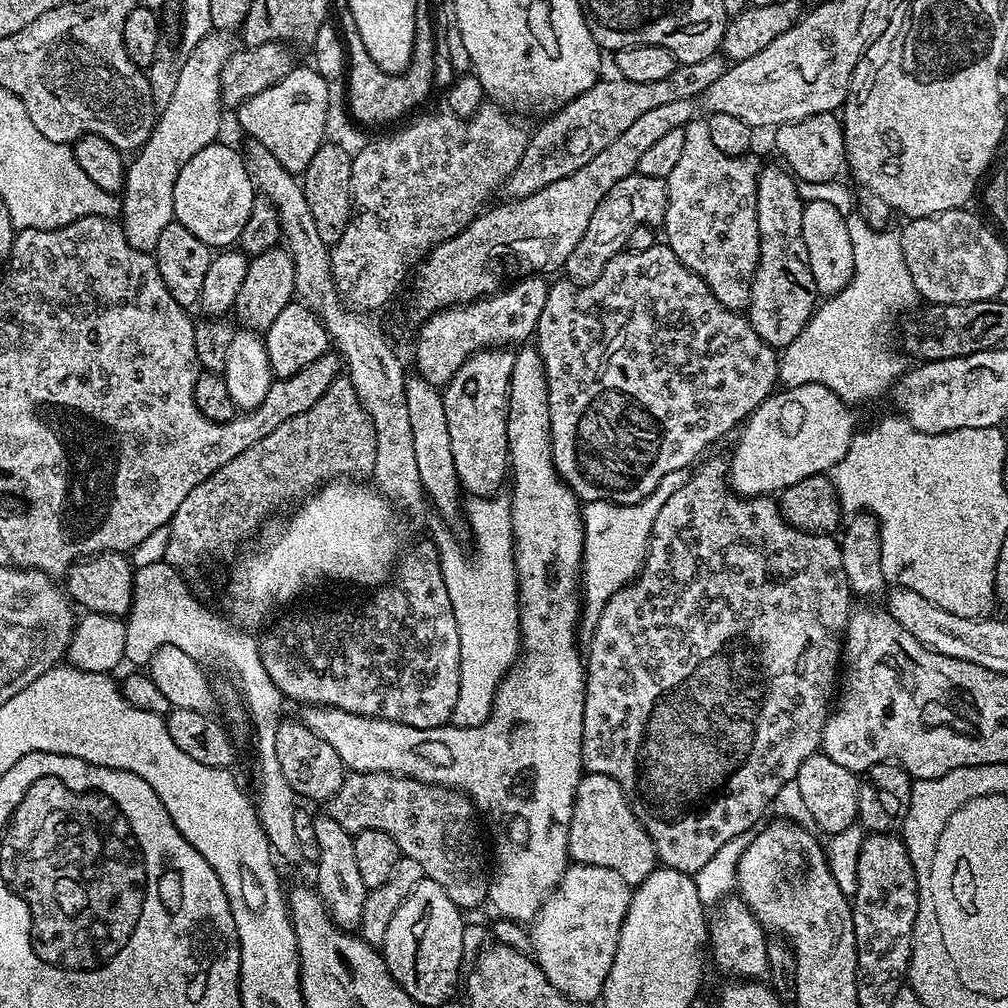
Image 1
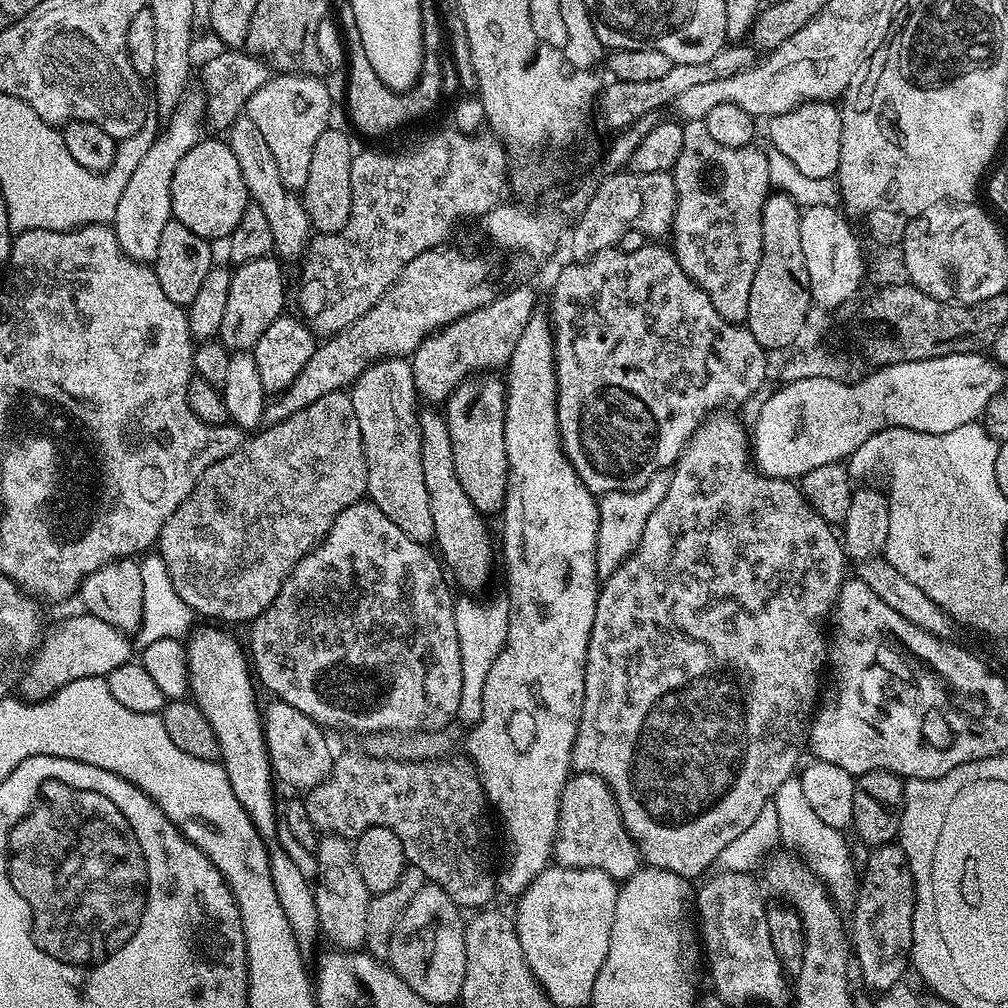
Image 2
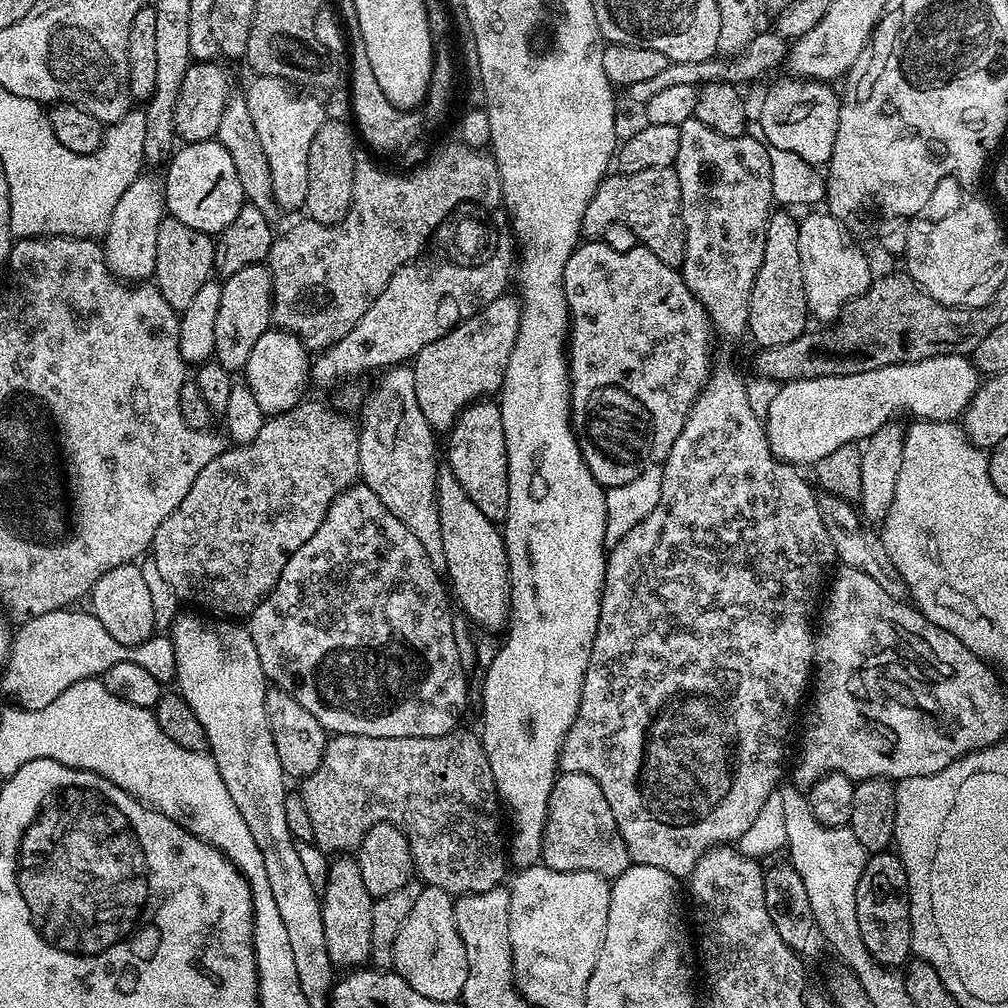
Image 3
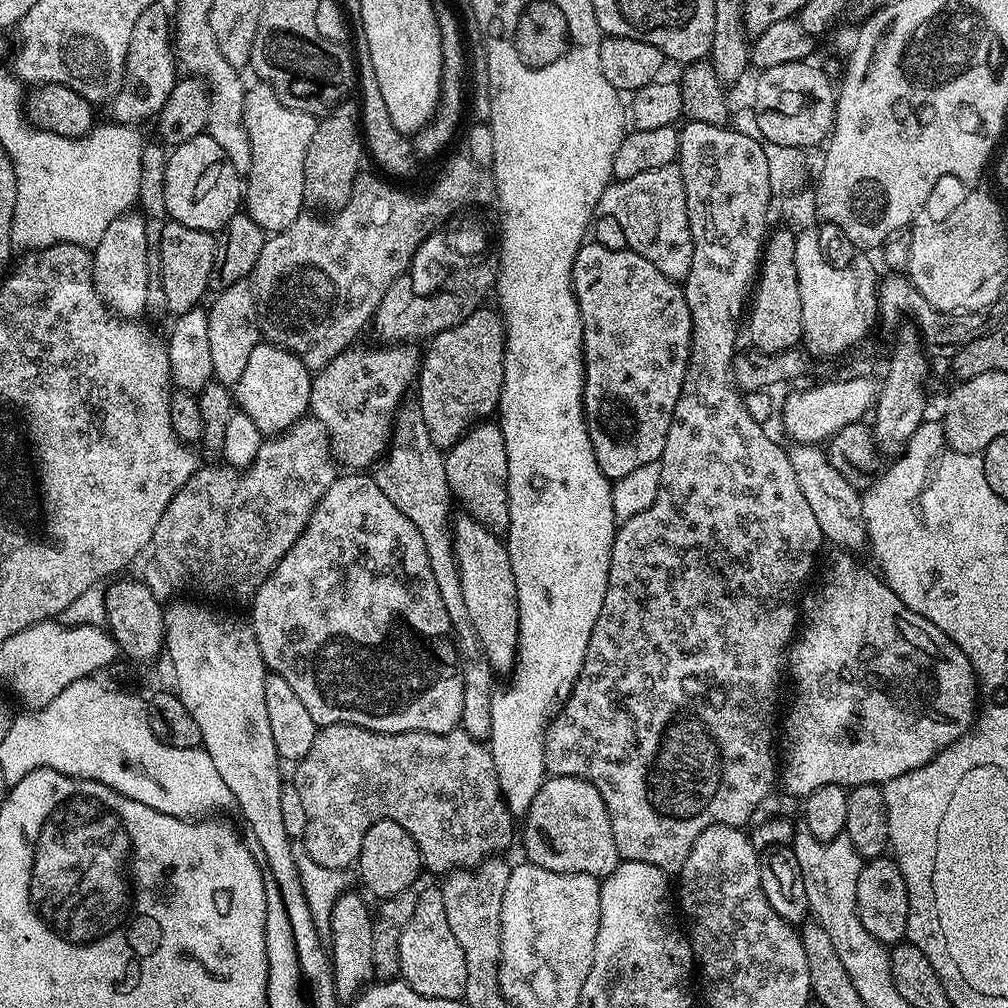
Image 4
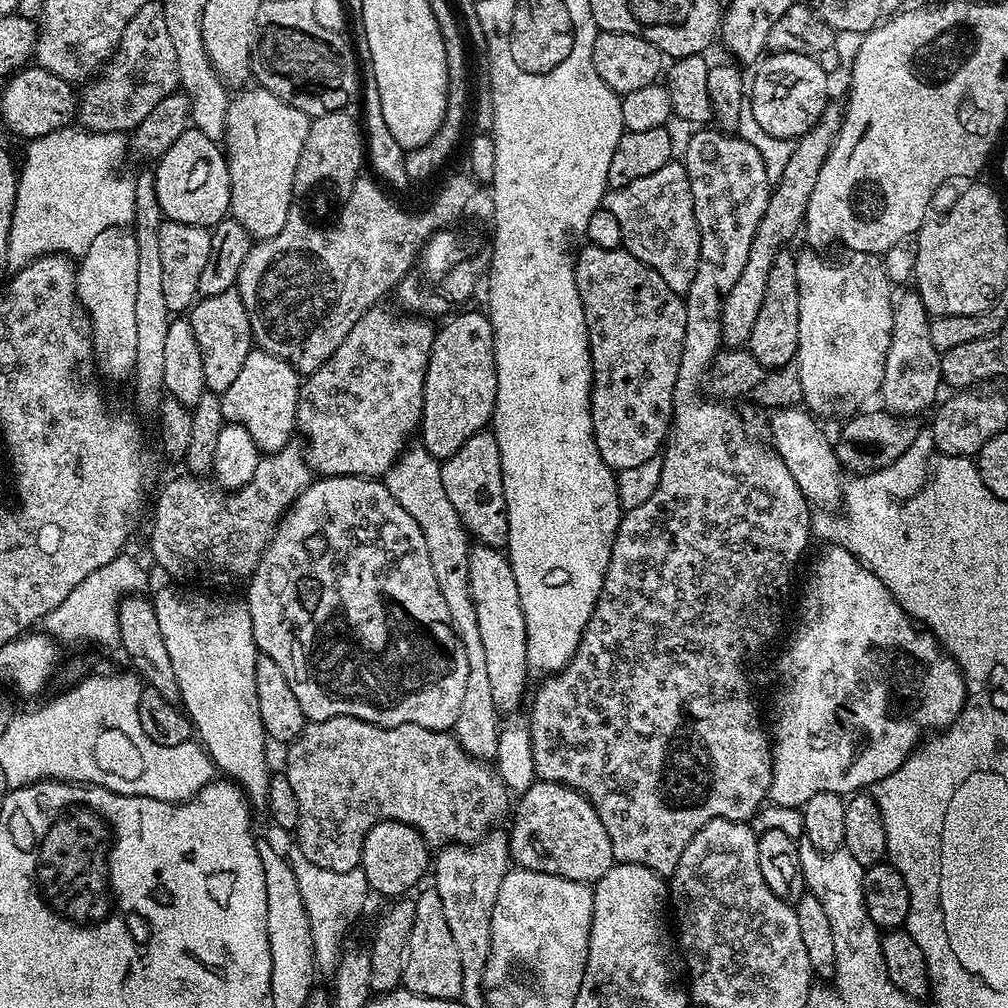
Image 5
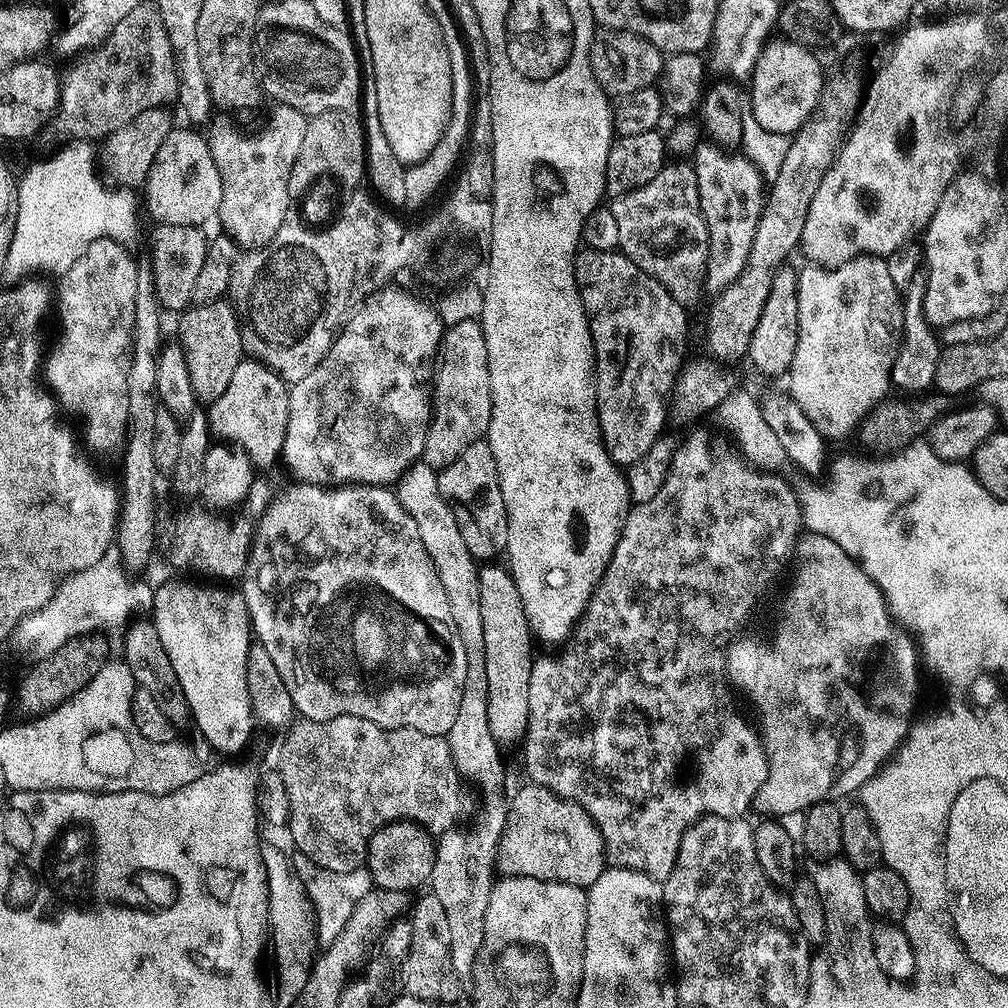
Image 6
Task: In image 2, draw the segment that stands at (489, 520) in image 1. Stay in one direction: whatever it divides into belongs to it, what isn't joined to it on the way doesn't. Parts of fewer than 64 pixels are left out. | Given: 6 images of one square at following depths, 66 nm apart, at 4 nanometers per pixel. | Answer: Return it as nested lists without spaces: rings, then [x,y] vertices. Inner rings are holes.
[[[464,594],[455,601],[454,622],[458,630],[458,646],[462,658],[462,698],[458,702],[456,720],[465,726],[476,724],[482,714],[482,686],[486,682],[486,674],[490,674],[490,666],[494,666],[494,658],[504,648],[508,637],[508,601],[488,600],[479,604],[479,599]]]

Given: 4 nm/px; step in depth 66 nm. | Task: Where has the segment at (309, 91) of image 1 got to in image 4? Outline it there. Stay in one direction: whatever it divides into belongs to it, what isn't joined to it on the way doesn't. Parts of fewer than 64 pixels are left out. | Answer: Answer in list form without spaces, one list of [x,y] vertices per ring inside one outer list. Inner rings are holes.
[[[256,82],[244,93],[244,125],[252,147],[252,164],[246,173],[246,191],[242,196],[242,204],[248,216],[258,222],[265,233],[275,234],[286,230],[290,222],[294,222],[305,211],[304,203],[304,167],[306,166],[306,150],[310,150],[310,138],[314,138],[317,117],[309,112],[294,110],[283,104],[268,84]]]

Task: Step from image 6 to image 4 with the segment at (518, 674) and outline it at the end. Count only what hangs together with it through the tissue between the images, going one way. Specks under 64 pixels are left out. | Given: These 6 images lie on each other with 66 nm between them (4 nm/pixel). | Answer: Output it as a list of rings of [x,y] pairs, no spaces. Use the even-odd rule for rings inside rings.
[[[460,514],[452,521],[452,549],[460,571],[463,597],[478,642],[490,662],[493,673],[511,673],[520,651],[518,642],[518,586],[510,566],[507,543],[495,536],[473,516]]]

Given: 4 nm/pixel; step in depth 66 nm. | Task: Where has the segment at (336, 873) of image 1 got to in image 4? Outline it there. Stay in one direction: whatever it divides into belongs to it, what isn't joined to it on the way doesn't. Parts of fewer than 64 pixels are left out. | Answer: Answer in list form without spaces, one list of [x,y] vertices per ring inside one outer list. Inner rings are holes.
[[[345,891],[337,898],[333,908],[332,921],[327,928],[330,937],[330,957],[334,970],[336,993],[341,1002],[353,999],[365,986],[373,983],[376,971],[374,970],[374,930],[372,918],[374,912],[356,892]]]

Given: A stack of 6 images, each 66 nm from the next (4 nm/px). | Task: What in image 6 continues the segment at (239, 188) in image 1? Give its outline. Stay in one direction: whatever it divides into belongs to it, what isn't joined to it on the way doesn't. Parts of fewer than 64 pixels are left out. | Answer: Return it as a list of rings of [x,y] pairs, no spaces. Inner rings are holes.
[[[173,127],[166,142],[158,146],[154,166],[150,166],[150,174],[143,182],[142,204],[148,207],[156,224],[204,226],[211,216],[213,219],[220,211],[222,180],[214,166],[208,141],[203,135],[191,132],[196,130],[188,128]]]

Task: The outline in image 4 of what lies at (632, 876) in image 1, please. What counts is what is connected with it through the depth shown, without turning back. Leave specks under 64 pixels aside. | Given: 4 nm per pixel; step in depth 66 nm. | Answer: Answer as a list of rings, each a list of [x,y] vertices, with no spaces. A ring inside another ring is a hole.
[[[548,776],[534,796],[524,822],[527,863],[542,866],[542,870],[603,878],[622,863],[618,846],[614,846],[610,814],[602,802],[602,794],[590,782],[573,776]]]

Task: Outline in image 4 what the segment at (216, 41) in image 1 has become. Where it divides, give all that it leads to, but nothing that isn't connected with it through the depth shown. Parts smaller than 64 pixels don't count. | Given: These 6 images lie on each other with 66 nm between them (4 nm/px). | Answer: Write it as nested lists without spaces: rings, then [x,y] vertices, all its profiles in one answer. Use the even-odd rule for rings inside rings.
[[[129,210],[106,226],[106,234],[102,234],[92,252],[92,281],[104,303],[121,318],[139,317],[139,312],[149,307],[146,302],[148,251],[146,222],[139,211]]]

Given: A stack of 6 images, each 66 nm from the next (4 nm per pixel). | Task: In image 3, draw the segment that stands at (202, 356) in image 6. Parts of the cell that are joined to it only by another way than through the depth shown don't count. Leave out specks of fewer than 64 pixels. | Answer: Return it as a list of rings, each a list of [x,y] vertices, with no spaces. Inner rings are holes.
[[[267,263],[255,264],[254,266],[246,266],[246,270],[238,270],[238,274],[227,277],[222,283],[222,303],[218,306],[218,319],[214,322],[214,353],[215,363],[220,364],[227,372],[233,374],[239,373],[246,366],[246,358],[250,358],[250,350],[254,350],[254,342],[258,342],[258,338],[262,338],[262,334],[268,331],[270,321],[272,319],[272,275],[268,269]]]

